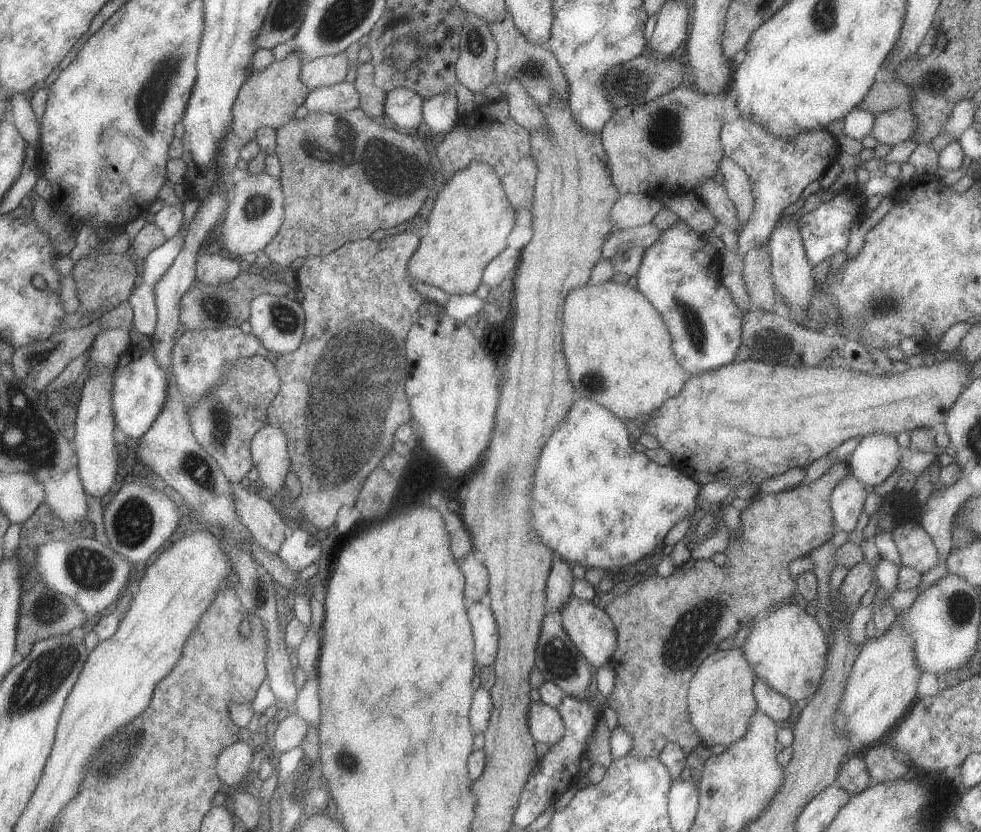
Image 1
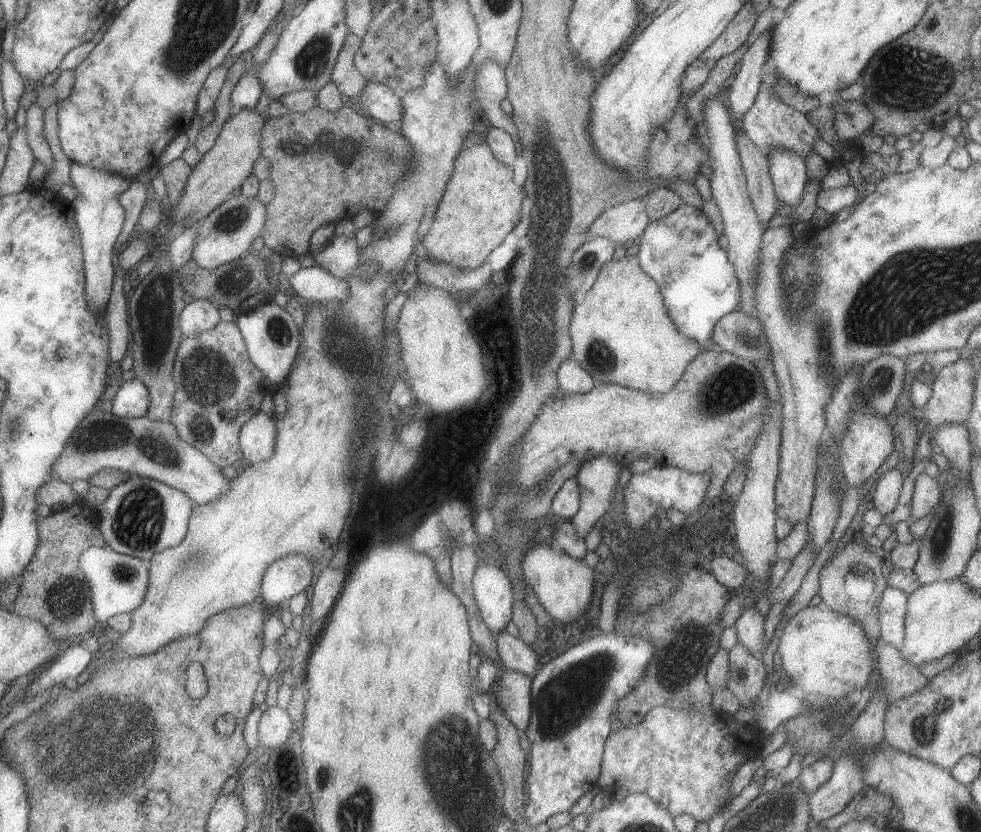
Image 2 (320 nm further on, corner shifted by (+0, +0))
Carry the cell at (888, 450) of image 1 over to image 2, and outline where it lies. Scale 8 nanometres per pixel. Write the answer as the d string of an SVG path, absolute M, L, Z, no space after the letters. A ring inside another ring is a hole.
M894 467L875 482L872 502L880 514L886 515L896 508L904 479L903 474Z

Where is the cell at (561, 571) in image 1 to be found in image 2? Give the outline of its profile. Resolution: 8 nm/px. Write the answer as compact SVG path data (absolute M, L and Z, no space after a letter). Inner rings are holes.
M598 456L590 461L584 461L579 467L576 479L580 489L580 508L578 512L571 518L576 527L577 533L584 537L592 527L600 522L608 512L613 510L617 501L620 489L618 476L622 467L610 457Z

